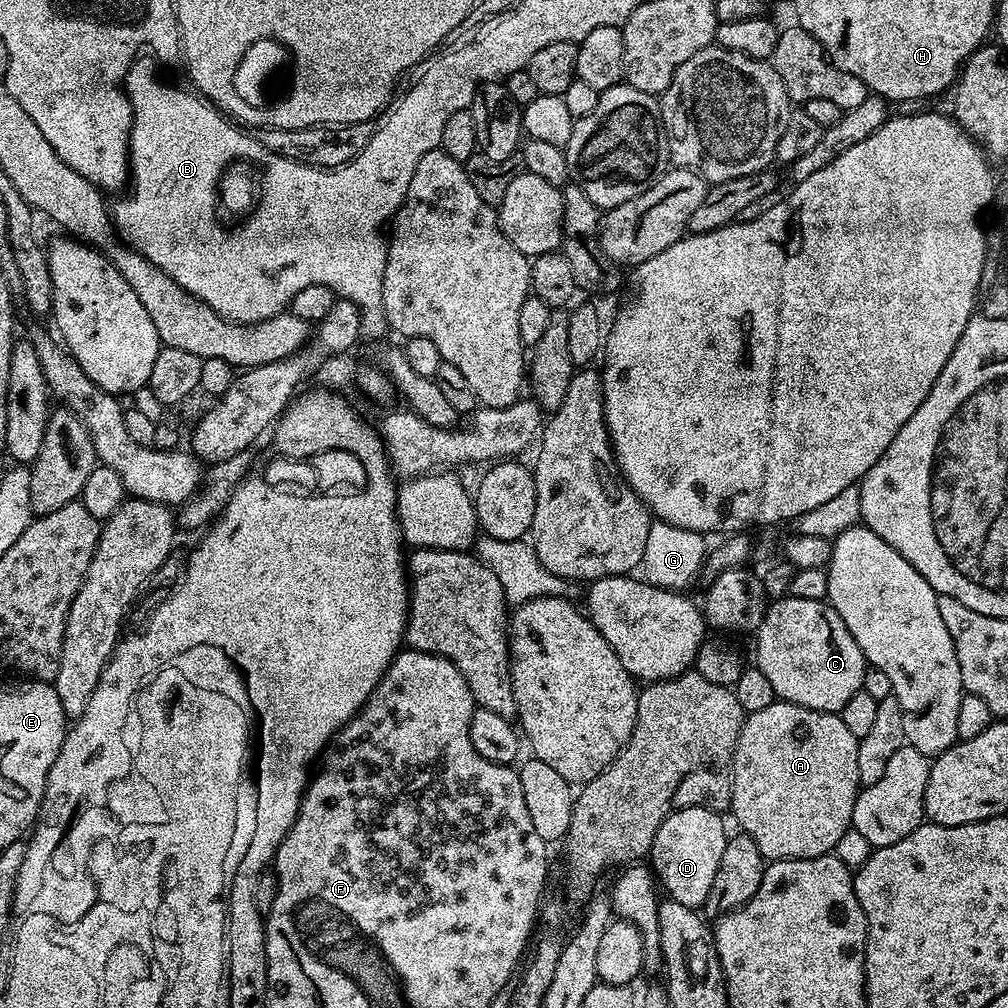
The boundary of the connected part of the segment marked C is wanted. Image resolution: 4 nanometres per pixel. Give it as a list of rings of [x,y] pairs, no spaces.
[[[785,595],[769,603],[768,613],[762,618],[759,628],[754,633],[756,639],[755,667],[766,674],[770,686],[774,686],[777,701],[786,704],[806,706],[819,712],[839,713],[854,694],[864,687],[864,669],[866,661],[858,642],[854,642],[854,634],[846,630],[846,622],[838,618],[831,604],[810,598],[794,598]]]

